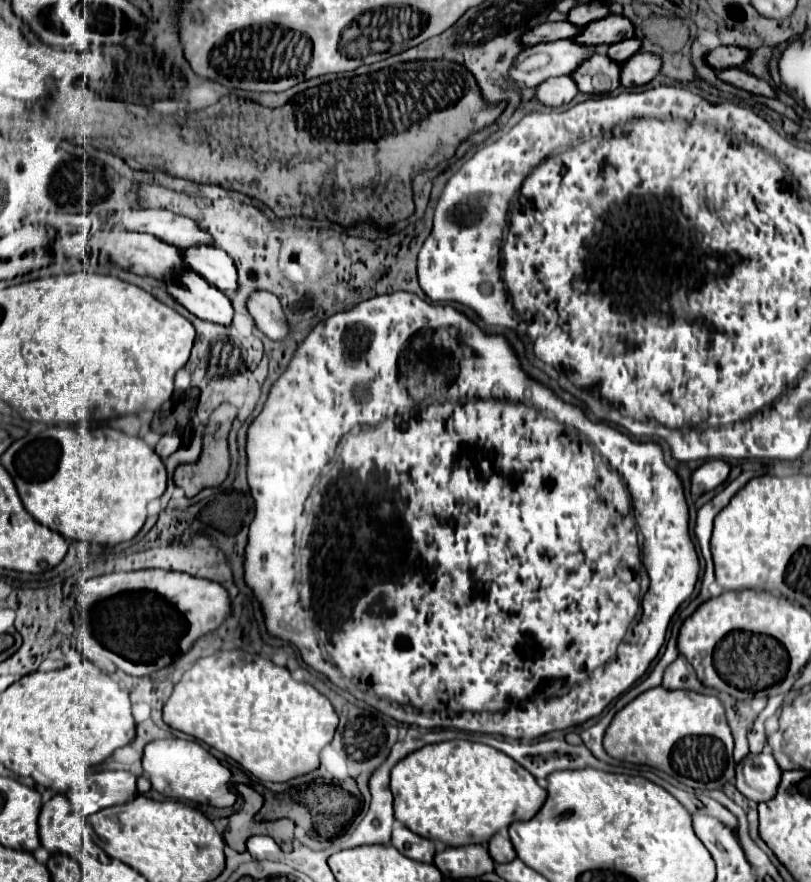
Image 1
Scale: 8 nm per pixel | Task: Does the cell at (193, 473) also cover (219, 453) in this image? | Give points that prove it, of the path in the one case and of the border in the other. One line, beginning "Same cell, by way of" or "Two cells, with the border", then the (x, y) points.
Same cell, by way of (209, 470)

